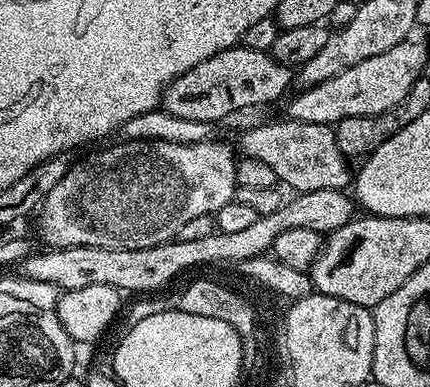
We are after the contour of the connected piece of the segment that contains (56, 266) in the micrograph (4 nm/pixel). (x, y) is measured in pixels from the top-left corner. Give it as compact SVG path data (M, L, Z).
M345 189L317 190L316 192L304 192L303 194L295 193L293 198L285 199L282 206L276 208L276 212L258 215L256 224L252 224L240 232L228 232L227 234L215 232L204 236L204 240L184 240L183 242L175 240L165 242L159 246L153 246L152 248L140 248L139 250L84 248L83 246L64 248L63 250L42 248L39 254L37 252L27 254L21 262L17 263L16 270L23 278L47 282L57 286L59 291L62 292L75 290L76 288L88 288L88 284L108 284L120 292L127 292L126 290L152 290L148 292L158 292L162 290L161 286L168 285L177 274L182 274L185 270L192 269L193 266L202 266L205 262L234 262L234 264L241 264L248 258L261 258L267 252L273 251L276 236L280 236L280 232L288 232L288 228L312 228L312 232L328 236L334 230L344 228L344 224L348 224L355 217L355 199Z

